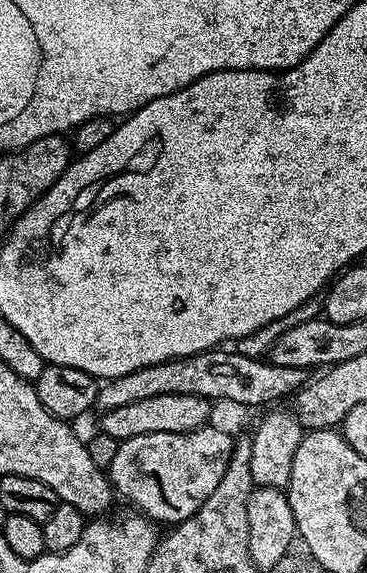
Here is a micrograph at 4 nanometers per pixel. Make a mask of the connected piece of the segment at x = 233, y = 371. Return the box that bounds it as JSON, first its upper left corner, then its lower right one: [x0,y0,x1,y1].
[95,348,309,412]

